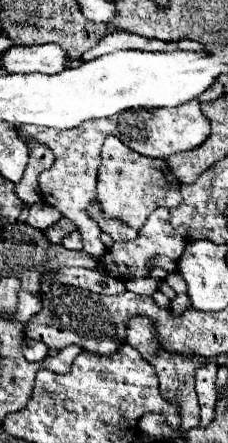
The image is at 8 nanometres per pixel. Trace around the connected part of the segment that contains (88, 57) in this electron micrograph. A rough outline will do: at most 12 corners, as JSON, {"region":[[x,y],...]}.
{"region":[[110,31],[98,47],[80,59],[91,61],[118,49],[204,51],[201,43],[138,37],[126,31]]}

